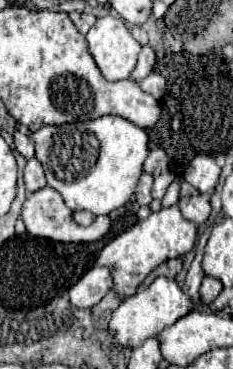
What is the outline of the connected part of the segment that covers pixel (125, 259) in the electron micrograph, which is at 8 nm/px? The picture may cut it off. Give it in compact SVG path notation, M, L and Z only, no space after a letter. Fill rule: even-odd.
M178 205L160 209L158 213L150 213L148 219L136 223L128 231L114 237L100 253L96 263L112 267L114 277L114 291L122 297L134 295L138 285L146 279L150 271L154 271L160 263L176 257L184 257L188 251L194 249L196 243L196 225L182 217Z

